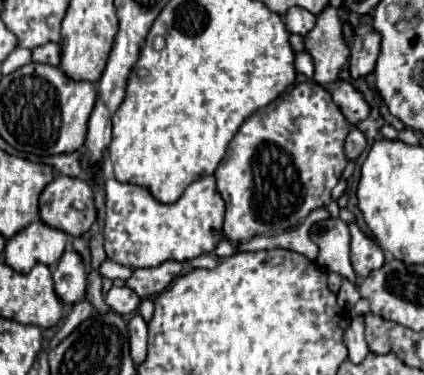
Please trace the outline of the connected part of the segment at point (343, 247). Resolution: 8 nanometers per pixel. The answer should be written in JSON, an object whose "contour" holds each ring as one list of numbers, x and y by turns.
{"contour":[[326,219,314,223,310,239,318,245,316,263,324,271,336,271,344,279,358,285,358,277,350,265,350,231,342,219]]}

